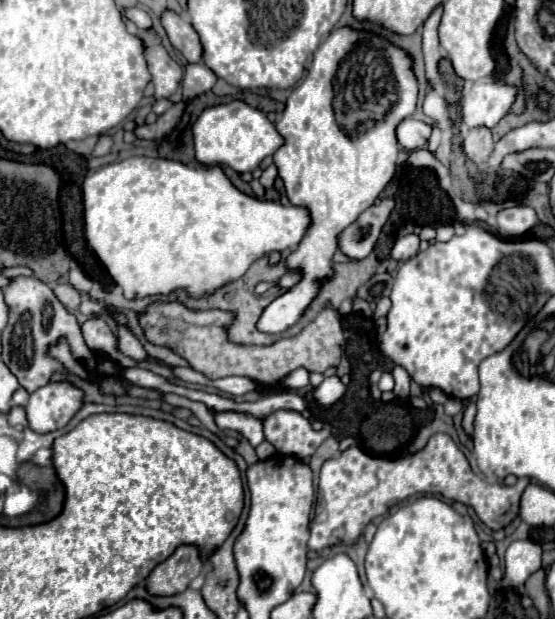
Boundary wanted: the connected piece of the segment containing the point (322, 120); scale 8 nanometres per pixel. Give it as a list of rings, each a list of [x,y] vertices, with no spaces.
[[[338,27],[338,29],[334,29],[334,31],[318,45],[318,49],[314,51],[314,59],[312,59],[312,65],[310,65],[310,69],[308,69],[308,75],[306,75],[304,81],[290,93],[282,117],[276,121],[276,129],[278,129],[278,133],[286,139],[286,145],[282,145],[282,147],[274,153],[274,163],[276,163],[276,167],[278,167],[278,171],[280,171],[280,177],[282,177],[282,181],[284,181],[286,195],[288,195],[290,203],[310,209],[310,215],[312,215],[312,225],[310,225],[310,229],[306,231],[302,243],[300,243],[298,249],[286,259],[288,269],[296,269],[296,267],[302,269],[304,279],[302,279],[296,287],[292,287],[288,293],[284,293],[282,297],[278,297],[276,301],[272,301],[272,303],[264,309],[264,313],[262,313],[260,321],[258,321],[258,329],[260,329],[260,331],[264,331],[264,333],[280,333],[280,331],[284,331],[286,327],[294,325],[294,323],[300,319],[302,311],[308,307],[308,303],[316,297],[318,287],[320,287],[320,281],[322,281],[324,277],[330,277],[330,275],[332,275],[332,255],[334,255],[334,251],[336,251],[336,235],[338,235],[340,231],[344,231],[344,227],[348,227],[348,223],[352,223],[366,207],[370,207],[370,205],[376,201],[376,197],[382,193],[382,189],[390,183],[390,179],[394,177],[394,167],[396,167],[396,157],[398,157],[396,127],[398,127],[398,123],[400,123],[402,119],[406,119],[406,117],[410,117],[410,115],[414,113],[416,101],[418,101],[418,81],[416,81],[416,75],[414,75],[414,71],[412,71],[412,57],[408,55],[408,51],[404,51],[402,47],[390,43],[386,37],[380,37],[378,33],[370,33],[370,31],[358,31],[358,29],[352,29],[352,27]]]

